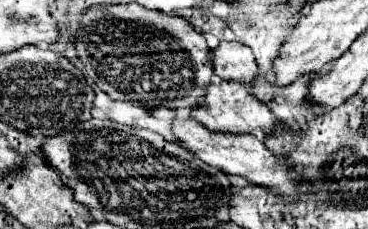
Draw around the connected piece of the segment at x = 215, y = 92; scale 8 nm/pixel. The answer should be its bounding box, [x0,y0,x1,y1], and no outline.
[192,80,278,134]

